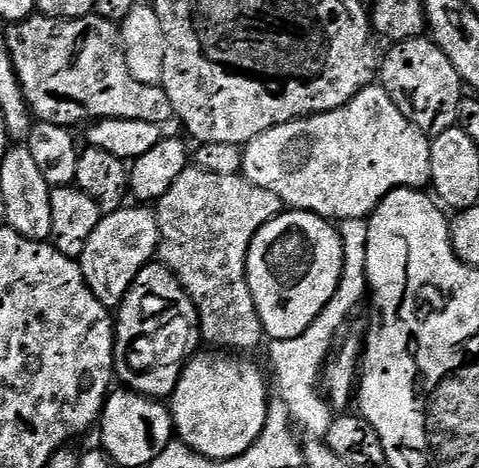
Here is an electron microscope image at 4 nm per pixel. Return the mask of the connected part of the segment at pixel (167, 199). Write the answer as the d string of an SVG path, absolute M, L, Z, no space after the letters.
M190 166L186 168L183 174L179 174L179 178L175 178L175 186L171 186L171 190L167 190L167 194L163 194L161 199L156 201L155 211L157 221L159 222L159 234L161 235L160 243L157 245L157 256L160 263L168 266L177 275L179 282L183 286L183 290L187 290L191 302L197 308L199 322L201 323L202 341L214 349L232 350L237 354L245 354L248 353L245 352L248 348L259 347L261 340L263 341L263 329L261 327L261 319L257 313L257 307L255 306L255 298L251 294L249 275L247 274L247 258L249 257L249 247L255 238L255 234L259 234L259 230L263 230L263 226L267 226L267 222L271 222L276 216L281 215L283 205L279 196L271 194L271 190L263 190L263 186L255 186L250 180L246 180L244 175L228 176L227 174L211 174L202 168Z

